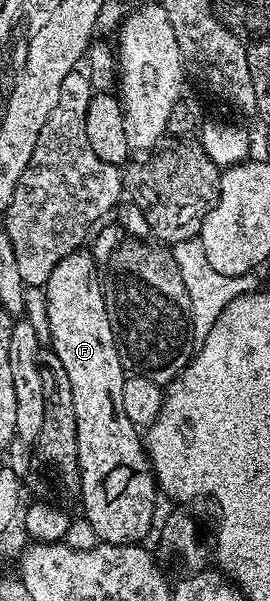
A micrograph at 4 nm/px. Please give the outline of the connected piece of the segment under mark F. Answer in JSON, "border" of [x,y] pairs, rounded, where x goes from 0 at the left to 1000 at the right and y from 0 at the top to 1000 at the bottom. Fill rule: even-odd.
{"border":[[[300,414],[259,421],[215,441],[200,441],[181,468],[159,476],[178,509],[189,566],[185,576],[215,587],[215,601],[259,626],[259,647],[274,647],[274,700],[289,707],[289,774],[296,775],[296,810],[311,817],[307,862],[344,875],[359,899],[407,907],[515,905],[563,877],[578,857],[578,824],[585,805],[548,769],[548,752],[526,735],[511,710],[456,686],[456,637],[467,619],[437,594],[430,562],[415,546],[407,504],[393,496],[378,464],[356,459],[359,433],[344,419]],[[237,451],[237,526],[207,506],[207,489],[222,484],[222,463]]]}

